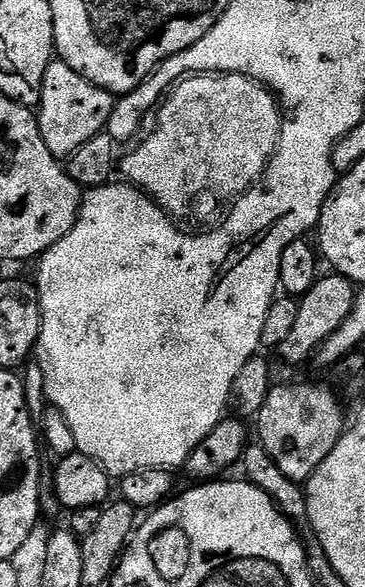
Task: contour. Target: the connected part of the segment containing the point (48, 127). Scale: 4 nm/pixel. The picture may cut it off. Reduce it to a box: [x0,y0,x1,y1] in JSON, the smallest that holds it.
[36,61,115,160]

